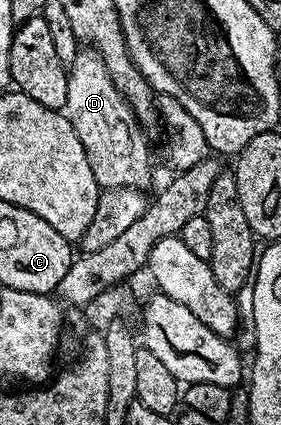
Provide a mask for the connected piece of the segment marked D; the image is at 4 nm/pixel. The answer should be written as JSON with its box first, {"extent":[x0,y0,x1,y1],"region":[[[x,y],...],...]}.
{"extent":[63,51,152,190],"region":[[[95,51],[77,53],[68,69],[63,112],[74,127],[86,151],[86,159],[90,159],[90,171],[94,171],[94,179],[101,187],[116,189],[120,185],[131,185],[134,189],[147,190],[148,180],[152,177],[152,165],[148,162],[145,130],[133,117],[127,99],[120,94],[118,87],[114,87],[102,59]]]}

